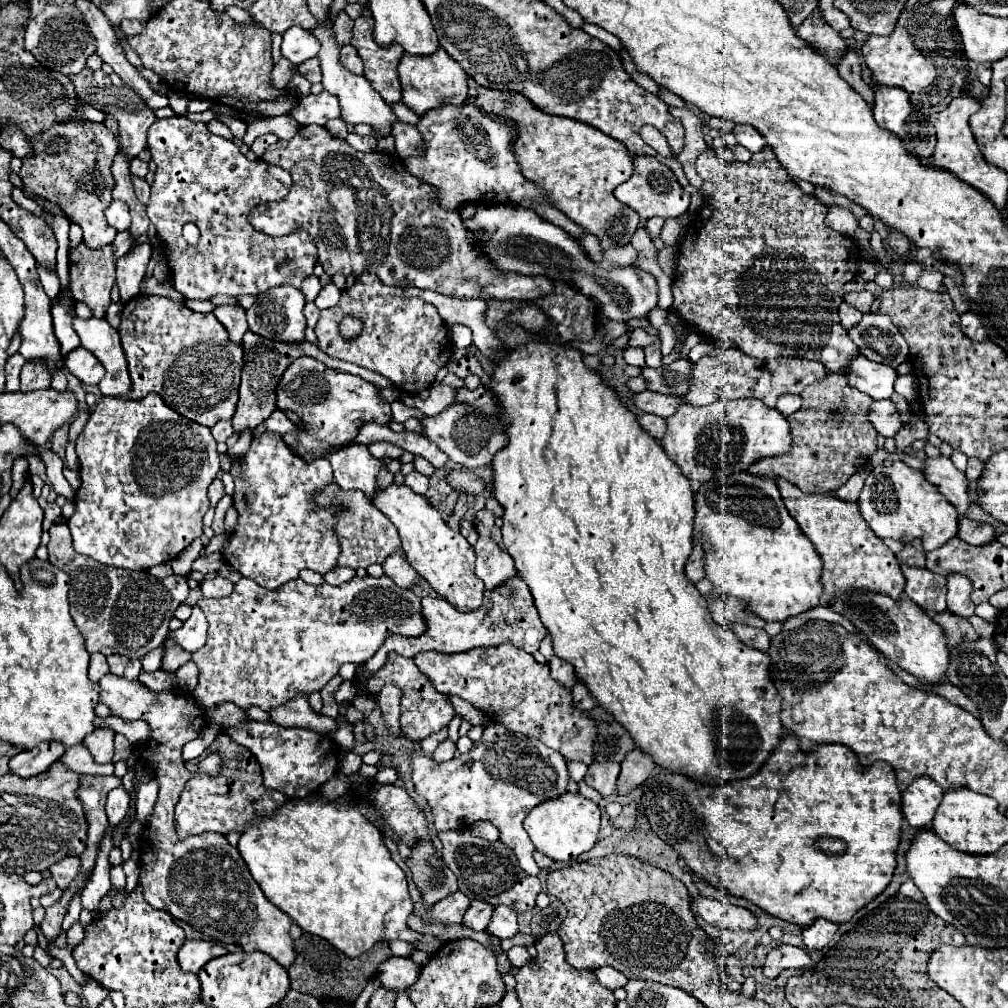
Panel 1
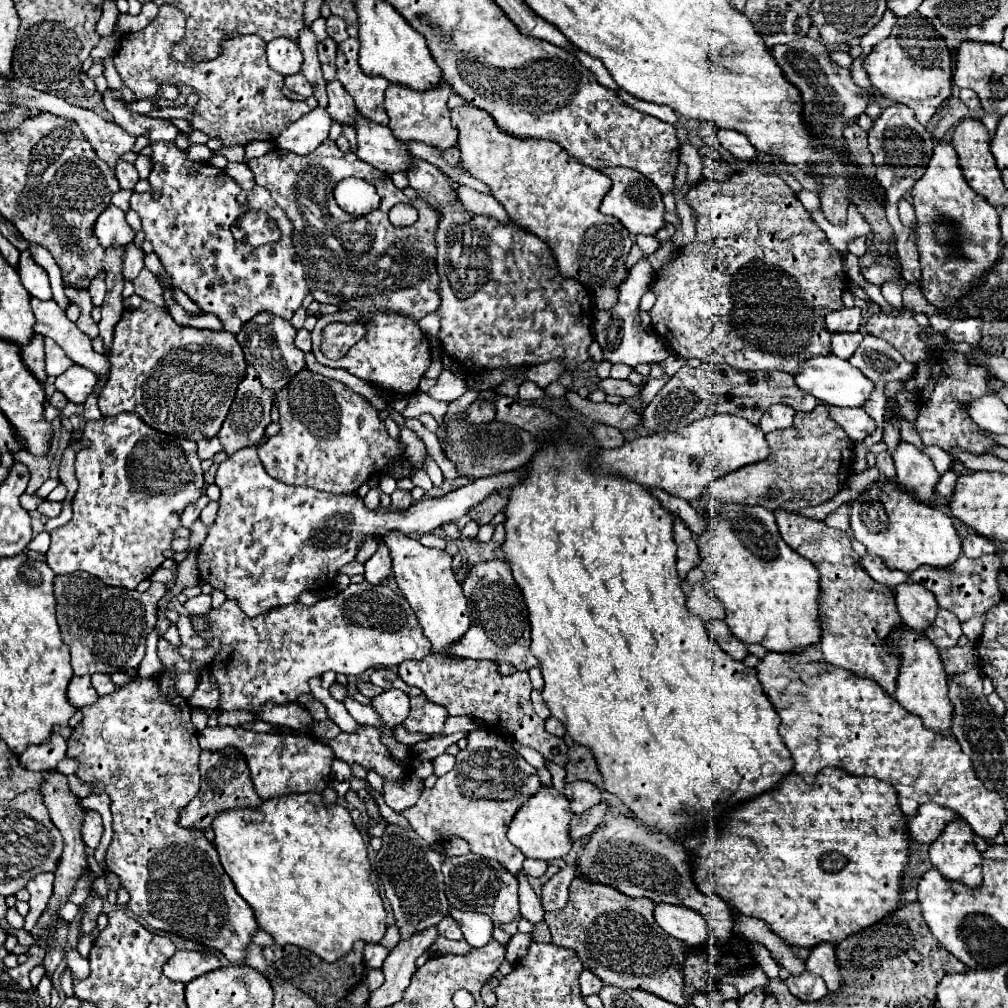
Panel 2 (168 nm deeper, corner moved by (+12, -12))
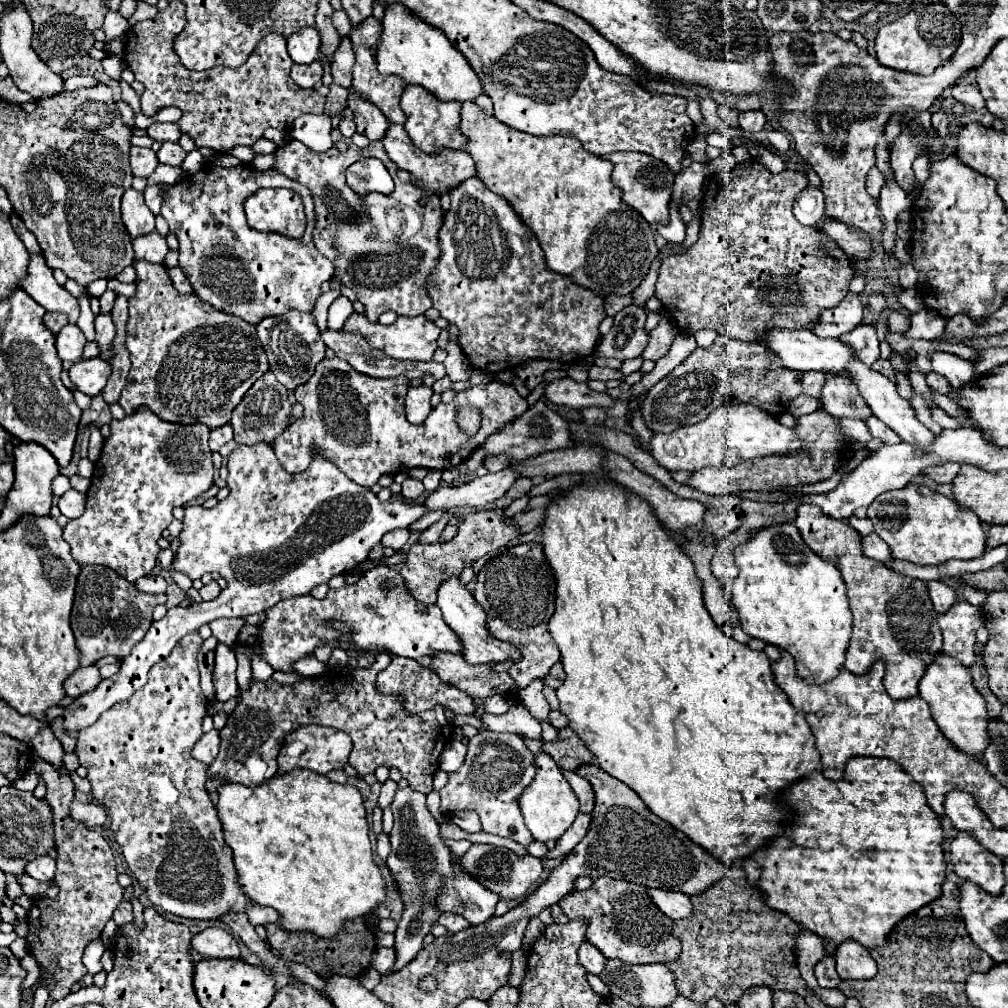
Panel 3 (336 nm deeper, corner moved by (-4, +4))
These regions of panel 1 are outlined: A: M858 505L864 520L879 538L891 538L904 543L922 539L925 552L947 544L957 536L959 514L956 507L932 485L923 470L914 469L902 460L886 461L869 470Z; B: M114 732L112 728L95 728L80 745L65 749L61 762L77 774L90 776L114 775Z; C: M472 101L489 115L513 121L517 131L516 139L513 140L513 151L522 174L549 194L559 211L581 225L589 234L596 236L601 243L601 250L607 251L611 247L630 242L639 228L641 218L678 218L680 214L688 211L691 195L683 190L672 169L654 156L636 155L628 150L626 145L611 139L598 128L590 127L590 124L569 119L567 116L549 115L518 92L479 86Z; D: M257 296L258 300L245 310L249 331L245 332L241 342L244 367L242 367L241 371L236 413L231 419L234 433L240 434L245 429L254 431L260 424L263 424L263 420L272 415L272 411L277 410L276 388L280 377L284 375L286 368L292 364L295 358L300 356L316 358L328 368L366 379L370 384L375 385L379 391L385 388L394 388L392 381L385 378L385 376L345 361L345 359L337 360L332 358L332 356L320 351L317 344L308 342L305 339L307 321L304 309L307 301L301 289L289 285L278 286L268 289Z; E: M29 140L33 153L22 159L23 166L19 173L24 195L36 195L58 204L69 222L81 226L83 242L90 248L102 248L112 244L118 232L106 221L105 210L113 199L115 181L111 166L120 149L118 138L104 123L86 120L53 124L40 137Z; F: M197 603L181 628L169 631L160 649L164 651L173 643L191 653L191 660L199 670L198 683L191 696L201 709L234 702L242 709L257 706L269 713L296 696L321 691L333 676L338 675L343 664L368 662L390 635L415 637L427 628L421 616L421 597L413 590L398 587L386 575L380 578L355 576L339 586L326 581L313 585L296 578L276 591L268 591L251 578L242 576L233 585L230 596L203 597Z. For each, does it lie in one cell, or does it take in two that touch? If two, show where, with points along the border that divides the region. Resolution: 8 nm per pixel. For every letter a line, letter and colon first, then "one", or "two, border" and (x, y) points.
A: one
B: two, border (83, 742), (89, 754), (96, 762), (110, 763)
C: two, border (637, 155), (632, 161), (633, 172), (613, 190), (613, 195), (641, 217)
D: two, border (249, 331), (280, 342), (298, 342), (305, 339)
E: one
F: two, border (196, 605), (205, 615), (207, 622), (206, 640), (201, 647), (191, 653)

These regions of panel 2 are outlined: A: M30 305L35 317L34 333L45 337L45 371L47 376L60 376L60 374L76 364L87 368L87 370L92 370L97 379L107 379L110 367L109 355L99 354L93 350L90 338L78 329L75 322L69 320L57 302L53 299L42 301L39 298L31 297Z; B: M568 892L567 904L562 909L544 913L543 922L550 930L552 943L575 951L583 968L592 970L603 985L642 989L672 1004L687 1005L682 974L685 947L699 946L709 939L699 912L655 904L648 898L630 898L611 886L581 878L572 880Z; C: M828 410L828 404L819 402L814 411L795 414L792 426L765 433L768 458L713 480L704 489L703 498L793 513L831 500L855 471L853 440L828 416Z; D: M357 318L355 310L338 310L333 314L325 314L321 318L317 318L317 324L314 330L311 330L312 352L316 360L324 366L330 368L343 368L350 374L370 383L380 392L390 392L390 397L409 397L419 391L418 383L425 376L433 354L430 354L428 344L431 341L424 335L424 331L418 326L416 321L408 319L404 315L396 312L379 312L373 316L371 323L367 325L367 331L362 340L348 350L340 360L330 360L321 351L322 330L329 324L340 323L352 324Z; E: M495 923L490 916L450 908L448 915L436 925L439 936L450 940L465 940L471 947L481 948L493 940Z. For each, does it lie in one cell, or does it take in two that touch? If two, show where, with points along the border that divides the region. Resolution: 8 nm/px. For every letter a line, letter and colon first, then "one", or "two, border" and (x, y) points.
A: two, border (45, 337), (50, 338), (74, 363)
B: two, border (655, 904), (652, 911), (655, 922), (685, 946)
C: one
D: one
E: two, border (448, 915), (457, 924), (463, 938)

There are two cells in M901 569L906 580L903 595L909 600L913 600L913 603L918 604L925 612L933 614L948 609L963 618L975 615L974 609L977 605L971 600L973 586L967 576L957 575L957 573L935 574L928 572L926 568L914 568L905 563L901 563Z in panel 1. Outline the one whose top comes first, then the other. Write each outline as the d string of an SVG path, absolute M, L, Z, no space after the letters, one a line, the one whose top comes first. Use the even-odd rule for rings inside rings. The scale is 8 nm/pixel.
M901 563L905 582L903 595L918 604L929 614L947 610L945 575L928 572L926 568L914 568Z
M949 573L945 575L947 589L947 609L953 614L970 618L975 615L977 605L971 600L972 582L967 576Z

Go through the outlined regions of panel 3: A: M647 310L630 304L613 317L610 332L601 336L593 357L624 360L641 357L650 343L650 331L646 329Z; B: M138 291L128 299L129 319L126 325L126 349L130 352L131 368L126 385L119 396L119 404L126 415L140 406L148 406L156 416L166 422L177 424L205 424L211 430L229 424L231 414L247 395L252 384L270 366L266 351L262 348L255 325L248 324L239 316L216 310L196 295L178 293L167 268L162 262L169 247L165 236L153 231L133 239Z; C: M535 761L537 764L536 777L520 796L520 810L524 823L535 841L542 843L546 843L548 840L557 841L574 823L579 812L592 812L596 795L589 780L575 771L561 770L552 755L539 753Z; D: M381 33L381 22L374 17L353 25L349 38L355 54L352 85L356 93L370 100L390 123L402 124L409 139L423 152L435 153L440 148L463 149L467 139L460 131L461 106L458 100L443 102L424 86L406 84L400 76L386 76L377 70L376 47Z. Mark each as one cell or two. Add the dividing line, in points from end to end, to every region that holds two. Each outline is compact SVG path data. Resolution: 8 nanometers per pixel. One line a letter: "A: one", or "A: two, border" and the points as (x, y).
A: one
B: two, border (135, 261), (142, 260), (161, 264)
C: two, border (563, 771), (563, 776), (576, 796), (579, 811)
D: two, border (407, 85), (403, 88), (399, 100), (399, 106), (405, 116), (403, 124)

